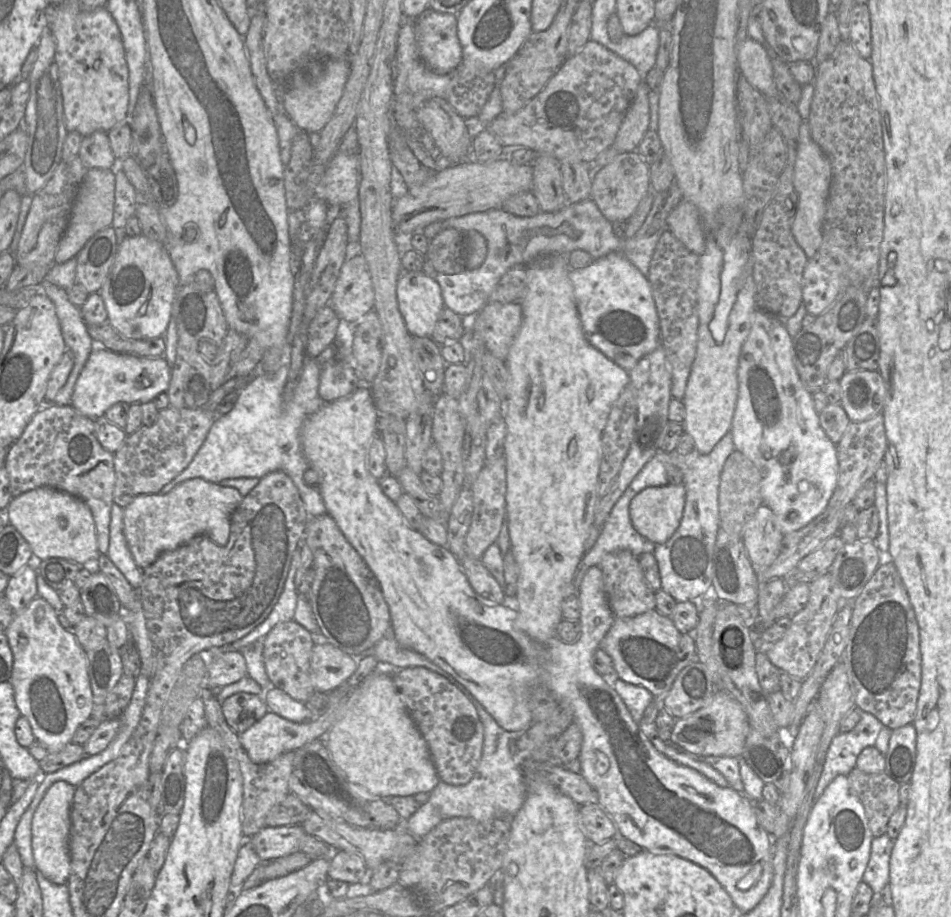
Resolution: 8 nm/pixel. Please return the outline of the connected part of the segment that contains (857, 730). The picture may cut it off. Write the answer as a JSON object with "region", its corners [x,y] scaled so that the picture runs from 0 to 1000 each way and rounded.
{"region":[[[905,776],[901,791],[893,798],[881,799],[869,821],[865,840],[855,872],[859,874],[869,858],[882,845],[891,846],[900,836],[902,823],[909,816],[919,814],[930,792],[920,781]]]}

